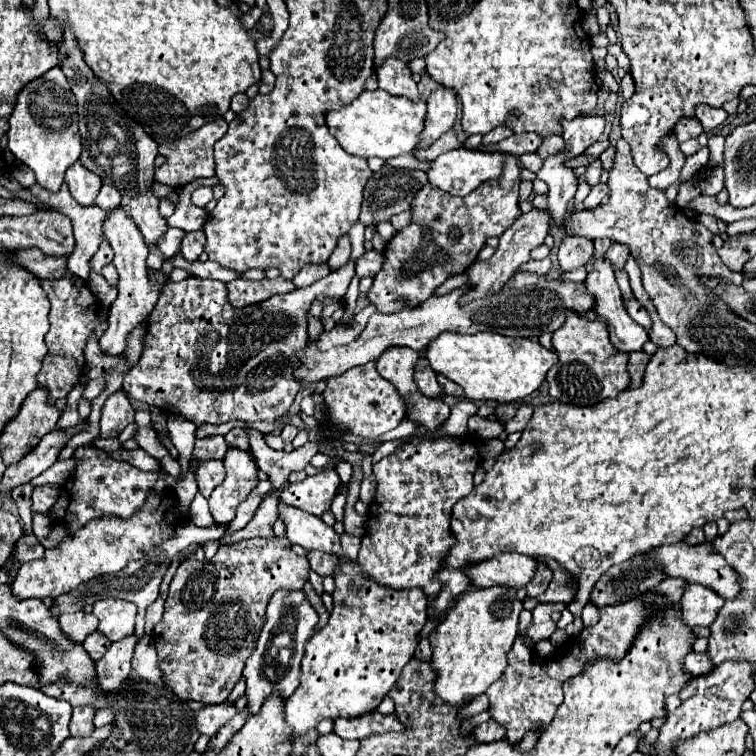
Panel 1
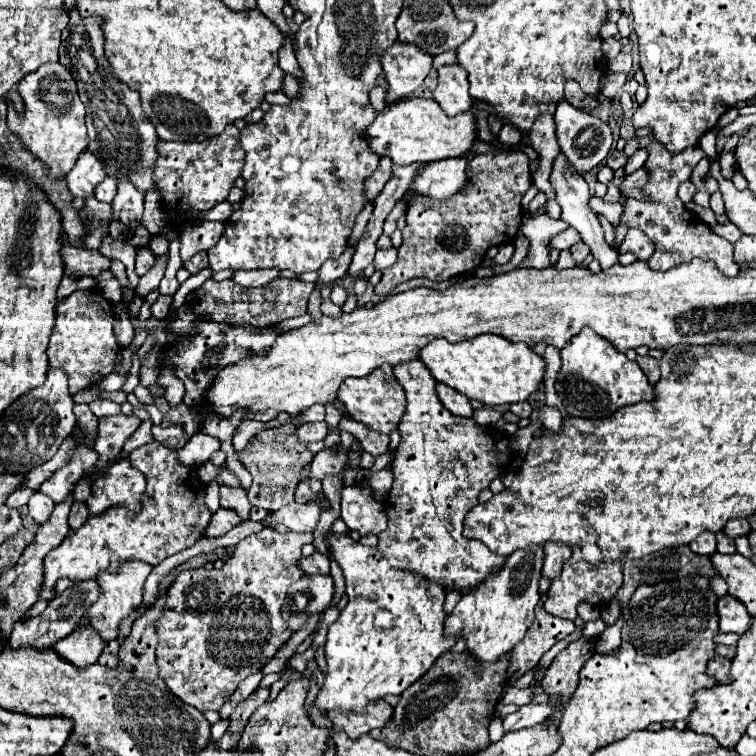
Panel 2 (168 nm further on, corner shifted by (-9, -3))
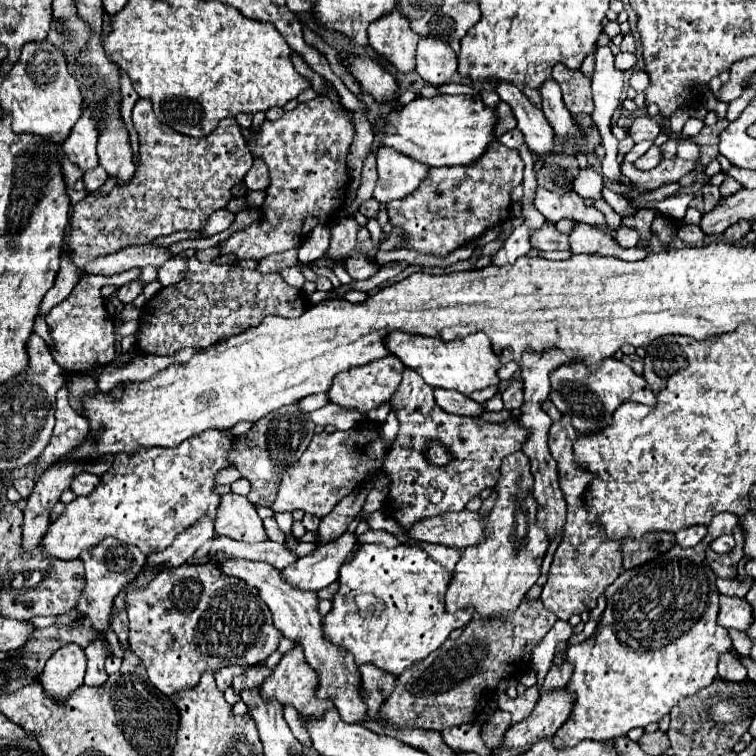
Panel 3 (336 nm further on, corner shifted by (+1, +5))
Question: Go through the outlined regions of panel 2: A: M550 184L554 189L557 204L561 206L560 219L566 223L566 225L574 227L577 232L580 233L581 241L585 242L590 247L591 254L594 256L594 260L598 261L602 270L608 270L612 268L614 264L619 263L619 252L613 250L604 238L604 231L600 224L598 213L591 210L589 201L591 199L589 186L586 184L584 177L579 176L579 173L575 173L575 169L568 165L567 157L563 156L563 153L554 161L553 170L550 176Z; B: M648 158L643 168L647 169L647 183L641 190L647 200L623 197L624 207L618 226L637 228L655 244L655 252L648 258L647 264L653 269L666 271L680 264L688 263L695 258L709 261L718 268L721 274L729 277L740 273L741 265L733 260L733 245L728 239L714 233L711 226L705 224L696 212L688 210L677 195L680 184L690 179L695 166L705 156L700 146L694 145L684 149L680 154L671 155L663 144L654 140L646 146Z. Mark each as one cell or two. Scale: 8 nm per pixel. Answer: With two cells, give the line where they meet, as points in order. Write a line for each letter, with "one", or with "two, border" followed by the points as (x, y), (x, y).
A: one
B: one

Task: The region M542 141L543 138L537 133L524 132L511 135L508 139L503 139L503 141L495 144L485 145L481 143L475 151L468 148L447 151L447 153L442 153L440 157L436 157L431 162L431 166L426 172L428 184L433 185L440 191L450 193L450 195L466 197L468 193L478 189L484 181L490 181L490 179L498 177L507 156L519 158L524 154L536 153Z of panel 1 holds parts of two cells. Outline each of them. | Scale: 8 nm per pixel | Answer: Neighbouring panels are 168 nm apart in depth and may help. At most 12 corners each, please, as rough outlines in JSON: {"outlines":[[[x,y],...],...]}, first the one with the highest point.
{"outlines":[[[537,133],[511,135],[495,144],[481,143],[480,152],[519,158],[536,153],[543,138]],[[468,148],[431,162],[428,184],[466,197],[498,177],[507,156]]]}

